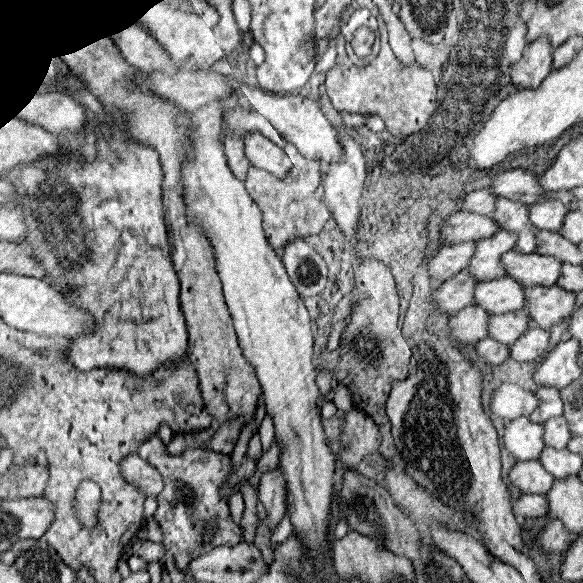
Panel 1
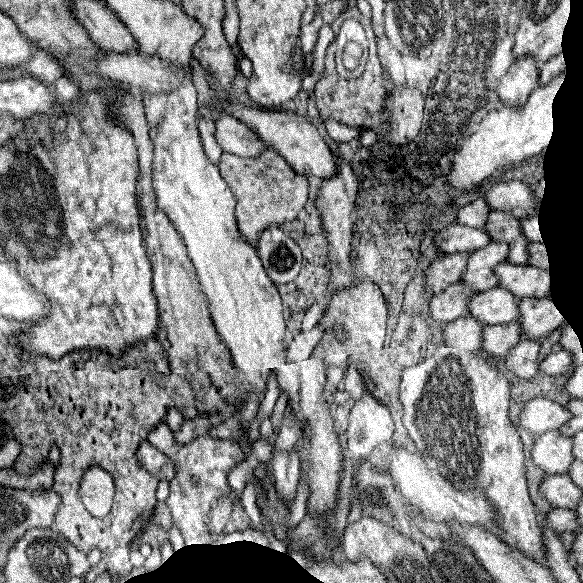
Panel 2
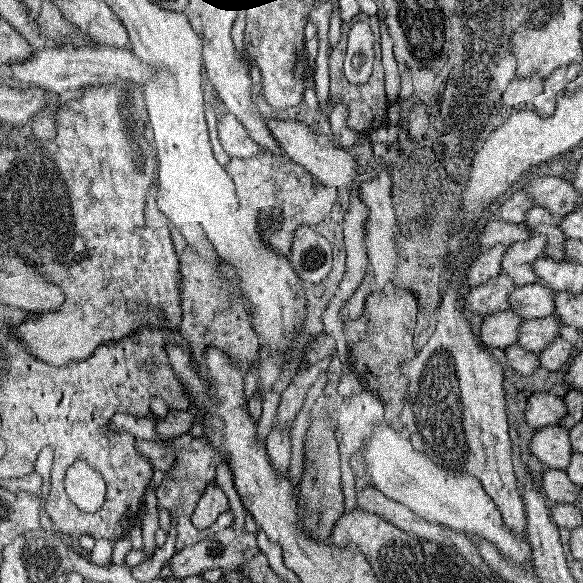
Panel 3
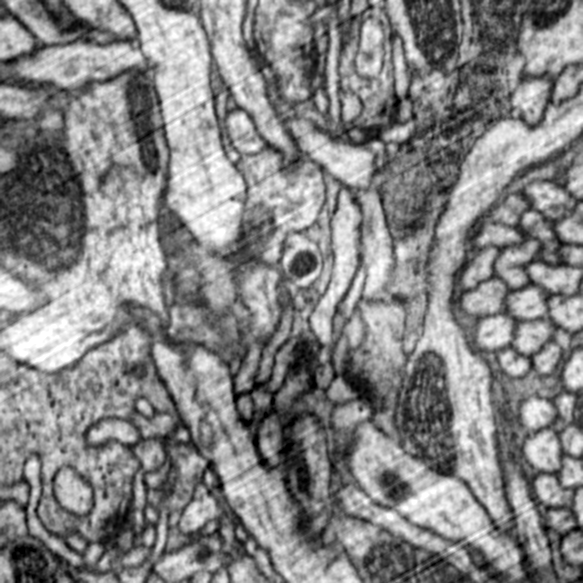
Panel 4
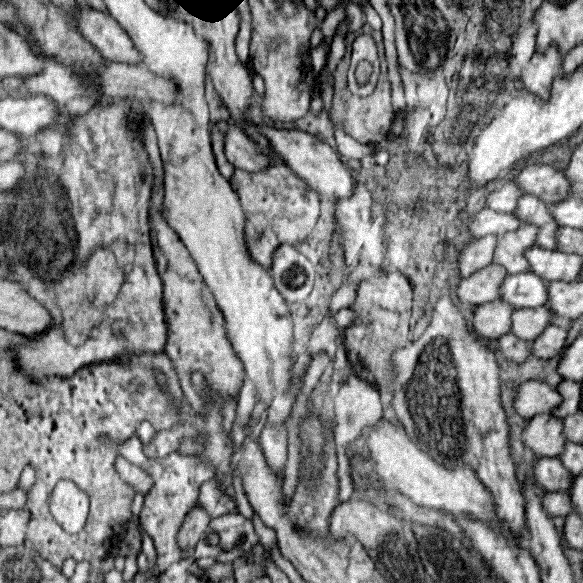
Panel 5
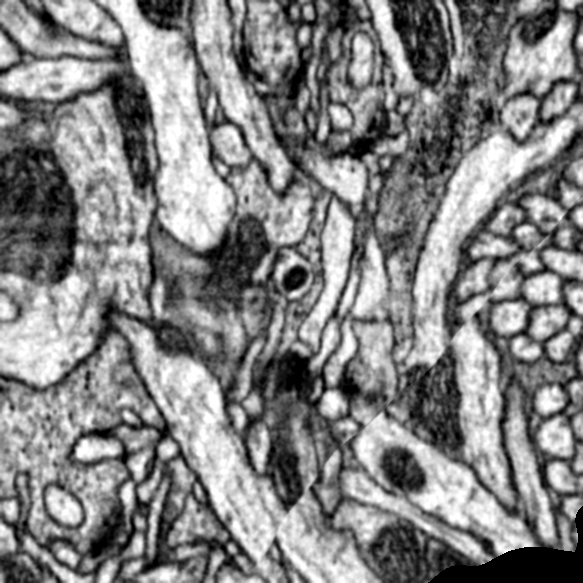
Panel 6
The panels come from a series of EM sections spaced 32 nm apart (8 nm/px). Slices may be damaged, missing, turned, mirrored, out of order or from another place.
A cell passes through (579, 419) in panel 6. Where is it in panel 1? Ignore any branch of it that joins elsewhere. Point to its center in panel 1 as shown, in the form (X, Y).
(557, 431)

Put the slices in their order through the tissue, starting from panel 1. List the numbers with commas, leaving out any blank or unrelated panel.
1, 2, 5, 3, 4, 6

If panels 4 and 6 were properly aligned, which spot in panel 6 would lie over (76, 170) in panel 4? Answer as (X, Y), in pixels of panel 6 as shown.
(66, 183)

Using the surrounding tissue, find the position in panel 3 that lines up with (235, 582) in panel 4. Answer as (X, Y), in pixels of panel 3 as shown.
(246, 578)

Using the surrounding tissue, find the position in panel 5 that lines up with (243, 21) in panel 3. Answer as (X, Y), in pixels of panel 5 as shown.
(247, 33)

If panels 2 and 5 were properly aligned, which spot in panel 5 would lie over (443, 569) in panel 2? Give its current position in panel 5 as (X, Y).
(431, 552)

